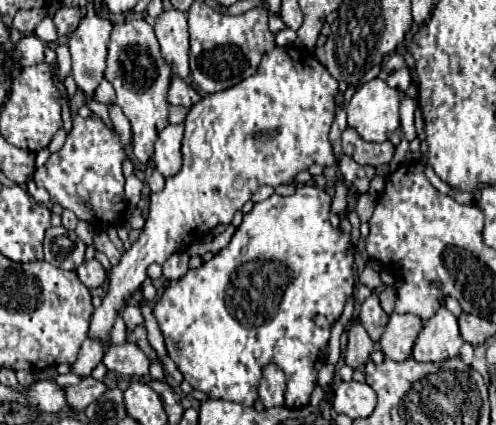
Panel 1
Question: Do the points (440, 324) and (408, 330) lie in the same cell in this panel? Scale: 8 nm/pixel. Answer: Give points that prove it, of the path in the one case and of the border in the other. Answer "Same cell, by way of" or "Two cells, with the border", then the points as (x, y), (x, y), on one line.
Two cells, with the border (411, 357), (413, 352), (413, 345), (416, 343), (416, 338), (418, 337), (418, 334), (420, 334), (421, 329), (423, 328), (423, 321)

